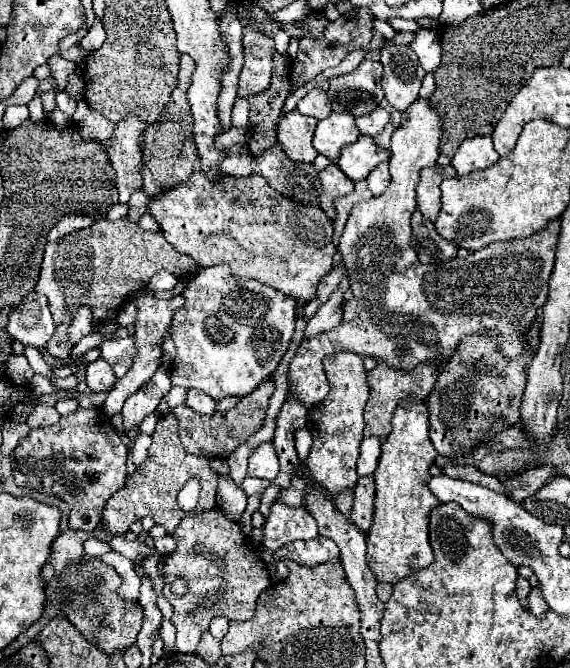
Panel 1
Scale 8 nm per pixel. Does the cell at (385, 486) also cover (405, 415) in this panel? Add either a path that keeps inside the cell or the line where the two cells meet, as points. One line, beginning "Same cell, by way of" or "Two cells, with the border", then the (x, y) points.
Same cell, by way of (394, 442)

